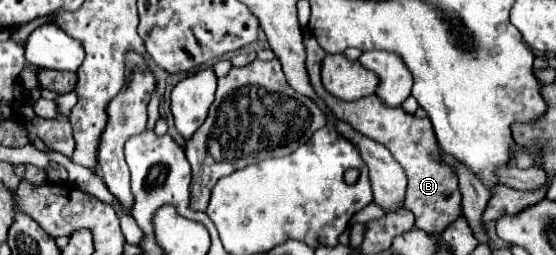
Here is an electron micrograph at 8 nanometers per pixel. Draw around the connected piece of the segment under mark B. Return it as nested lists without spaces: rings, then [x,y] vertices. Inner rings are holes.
[[[304,35],[304,47],[306,47],[306,71],[310,77],[310,83],[316,91],[316,95],[326,103],[334,119],[346,121],[356,129],[358,133],[382,143],[394,159],[404,167],[408,175],[408,191],[406,191],[406,209],[410,209],[416,217],[416,227],[426,231],[432,237],[438,237],[450,223],[454,223],[462,215],[462,195],[458,189],[458,177],[454,173],[454,167],[446,165],[440,157],[440,149],[434,137],[434,129],[430,125],[430,119],[420,119],[416,115],[406,113],[402,107],[388,107],[378,97],[362,97],[358,101],[342,101],[332,97],[320,83],[320,63],[326,57],[324,49],[314,41],[312,35]]]

